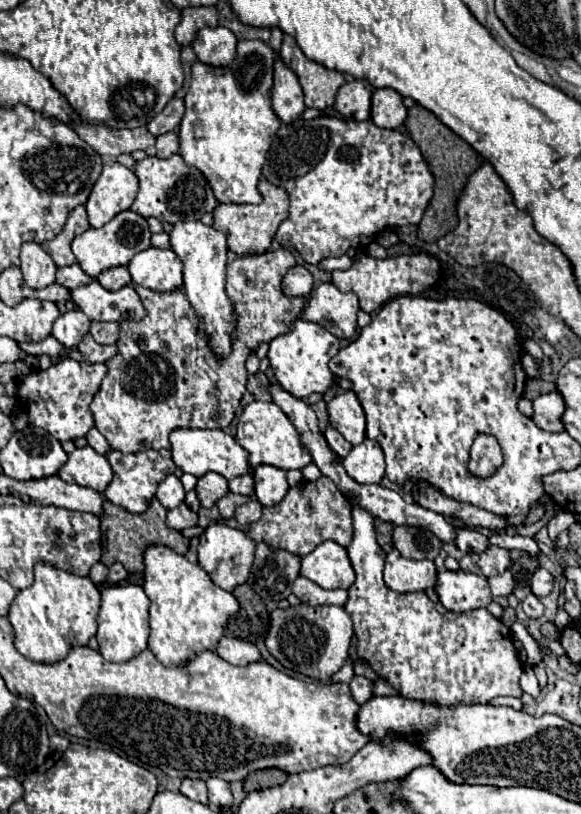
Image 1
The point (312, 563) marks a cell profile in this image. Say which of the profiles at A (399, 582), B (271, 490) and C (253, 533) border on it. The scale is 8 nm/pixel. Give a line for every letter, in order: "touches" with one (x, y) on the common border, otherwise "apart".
A: apart
B: apart
C: touches (321, 543)

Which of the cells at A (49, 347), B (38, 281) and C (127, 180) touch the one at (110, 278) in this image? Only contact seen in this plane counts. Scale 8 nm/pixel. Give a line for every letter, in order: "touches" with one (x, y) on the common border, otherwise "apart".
A: apart
B: apart
C: apart

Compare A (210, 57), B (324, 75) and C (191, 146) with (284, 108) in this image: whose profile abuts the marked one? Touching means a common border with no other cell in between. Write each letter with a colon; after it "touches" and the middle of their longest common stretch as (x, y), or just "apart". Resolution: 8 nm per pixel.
A: apart
B: touches (297, 78)
C: touches (271, 90)

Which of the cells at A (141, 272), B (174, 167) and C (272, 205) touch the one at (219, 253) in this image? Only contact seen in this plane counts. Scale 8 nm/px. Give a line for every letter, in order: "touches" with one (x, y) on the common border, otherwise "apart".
A: touches (181, 263)
B: touches (184, 220)
C: touches (223, 235)

